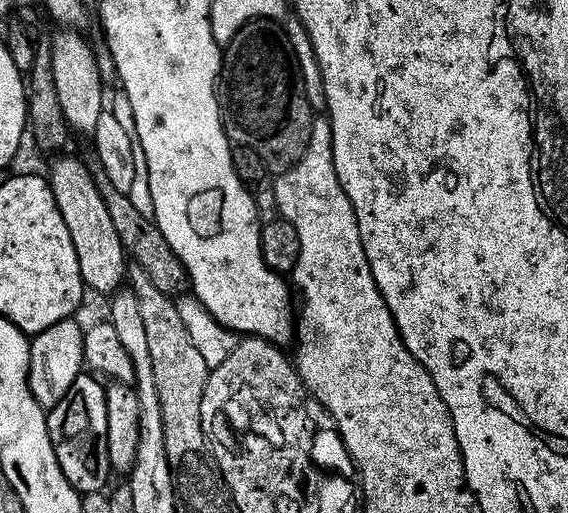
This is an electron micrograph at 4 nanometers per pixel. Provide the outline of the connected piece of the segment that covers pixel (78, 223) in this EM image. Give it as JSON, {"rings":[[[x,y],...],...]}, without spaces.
{"rings":[[[72,156],[58,158],[51,164],[48,181],[56,196],[56,208],[60,208],[60,216],[64,216],[68,236],[72,236],[72,248],[76,248],[76,264],[80,264],[83,287],[90,289],[91,286],[98,294],[113,295],[127,277],[128,251],[121,244],[115,225],[108,216],[104,198],[96,190],[92,176],[85,170],[79,157]]]}

